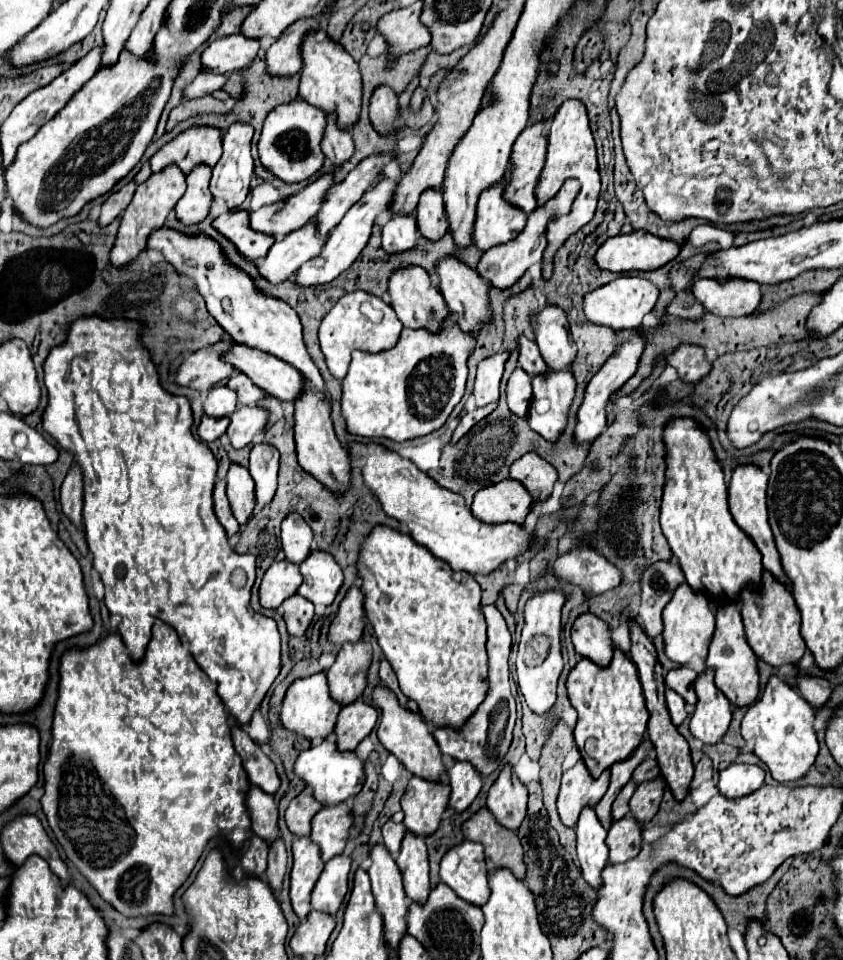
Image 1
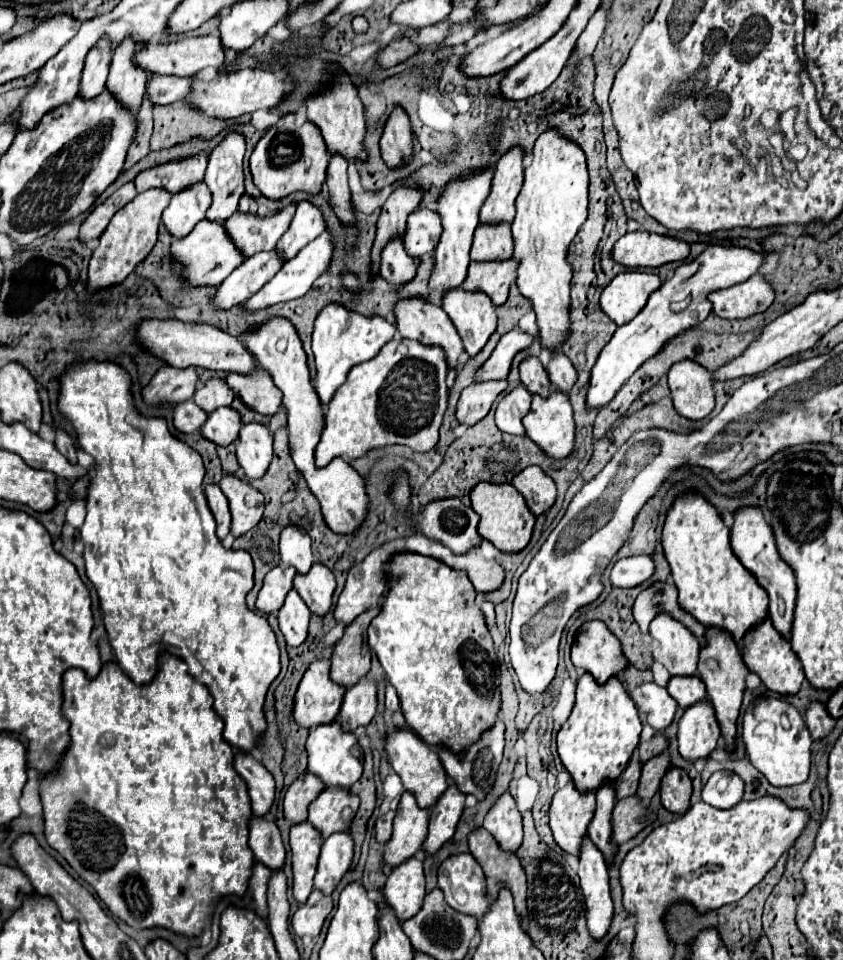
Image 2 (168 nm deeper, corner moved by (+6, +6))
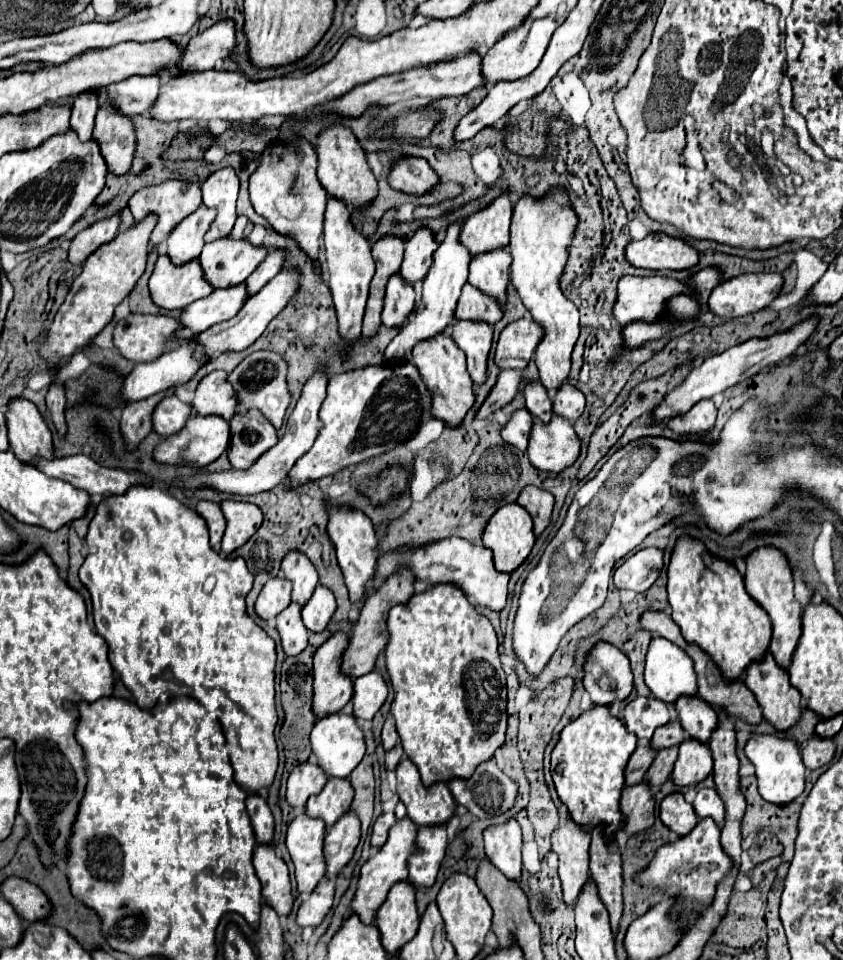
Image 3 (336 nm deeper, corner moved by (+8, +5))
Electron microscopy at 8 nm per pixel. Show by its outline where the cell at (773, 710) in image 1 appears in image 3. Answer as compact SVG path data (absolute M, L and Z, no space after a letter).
M754 735L746 745L746 757L756 767L758 791L760 795L774 805L788 805L804 791L806 767L800 757L800 747L794 741L778 739L776 735Z

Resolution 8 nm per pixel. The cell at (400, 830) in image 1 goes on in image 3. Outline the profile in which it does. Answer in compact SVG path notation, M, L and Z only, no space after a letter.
M384 813L384 815L380 815L378 819L376 819L376 823L374 823L374 827L372 827L372 847L382 847L384 843L386 843L386 839L388 839L388 831L390 831L390 827L396 823L396 817L394 817L394 813Z

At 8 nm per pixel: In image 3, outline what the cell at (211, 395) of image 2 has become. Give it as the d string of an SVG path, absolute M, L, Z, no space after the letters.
M212 371L206 375L198 383L192 407L200 415L220 415L230 421L236 413L236 393L228 383L228 373Z

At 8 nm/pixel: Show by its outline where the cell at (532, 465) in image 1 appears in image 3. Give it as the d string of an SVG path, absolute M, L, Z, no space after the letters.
M528 485L518 499L518 505L524 507L530 517L534 519L534 535L542 535L542 531L550 525L550 517L552 517L552 507L554 507L554 497L552 493L540 489L540 487L532 487Z

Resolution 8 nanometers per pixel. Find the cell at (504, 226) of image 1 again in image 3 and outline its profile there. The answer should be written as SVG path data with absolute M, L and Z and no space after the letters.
M496 249L490 253L482 253L470 263L468 283L488 297L494 297L500 309L506 309L506 287L510 283L510 263L512 257L506 249Z

